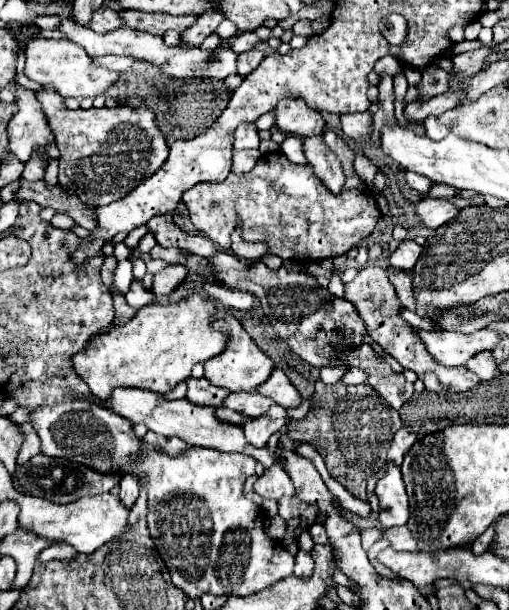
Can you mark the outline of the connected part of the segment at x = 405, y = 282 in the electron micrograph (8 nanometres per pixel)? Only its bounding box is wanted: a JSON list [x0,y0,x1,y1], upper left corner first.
[388,269,414,309]

